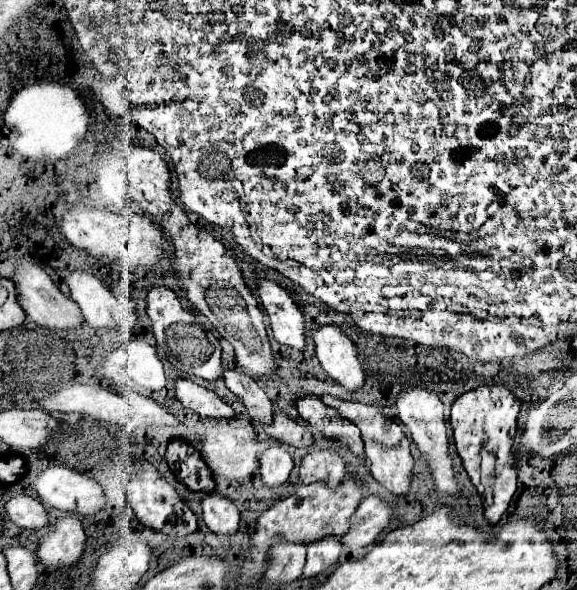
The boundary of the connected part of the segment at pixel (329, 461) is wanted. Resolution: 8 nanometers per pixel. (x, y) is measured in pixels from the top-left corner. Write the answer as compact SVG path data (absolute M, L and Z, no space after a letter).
M329 448L317 450L317 452L309 452L301 462L299 476L301 476L303 484L323 482L329 488L337 488L345 480L345 464Z

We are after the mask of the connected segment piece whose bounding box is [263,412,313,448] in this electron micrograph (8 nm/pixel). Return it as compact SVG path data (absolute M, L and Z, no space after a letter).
M277 412L273 420L275 422L271 422L269 426L263 426L263 430L265 430L265 434L269 438L273 438L273 440L277 440L281 444L295 446L295 448L305 448L305 446L311 446L313 444L311 432L303 424L287 418L281 412Z

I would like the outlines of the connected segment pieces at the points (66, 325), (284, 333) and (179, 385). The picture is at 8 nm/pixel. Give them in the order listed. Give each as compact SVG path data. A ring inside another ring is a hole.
M19 260L17 268L15 268L15 284L19 288L19 302L23 304L25 314L37 326L57 328L57 330L75 330L75 328L83 326L83 316L81 316L79 306L73 304L71 298L63 296L59 292L59 288L53 284L51 276L43 268L39 268L37 264L27 262L27 260Z
M259 282L263 308L269 314L273 336L277 342L303 350L305 348L305 318L293 298L275 282Z
M175 380L175 394L179 402L205 418L235 418L235 410L225 404L215 392L191 382L191 380ZM209 414L225 414L225 416L209 416Z

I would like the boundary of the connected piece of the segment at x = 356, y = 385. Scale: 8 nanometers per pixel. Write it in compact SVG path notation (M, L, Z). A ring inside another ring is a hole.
M321 326L313 334L317 346L317 358L323 370L339 386L355 392L363 386L365 376L357 360L355 344L337 326Z

